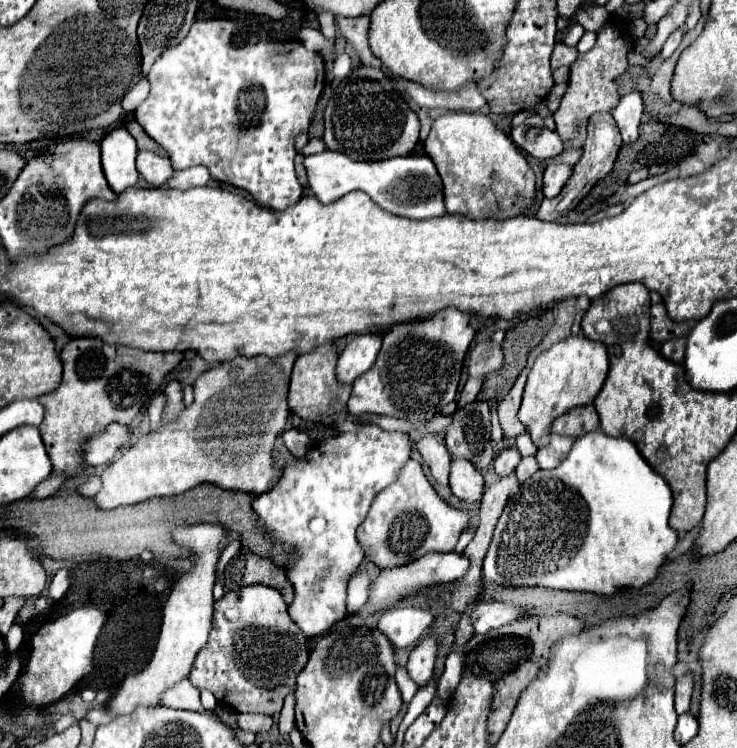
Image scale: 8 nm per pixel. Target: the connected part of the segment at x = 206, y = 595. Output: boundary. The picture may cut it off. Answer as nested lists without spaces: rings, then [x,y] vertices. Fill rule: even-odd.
[[[190,525],[190,527],[174,527],[172,537],[176,545],[192,549],[194,567],[188,573],[180,575],[178,581],[174,583],[168,601],[164,605],[160,637],[154,655],[144,671],[124,679],[120,691],[108,703],[108,711],[112,715],[128,715],[136,707],[158,707],[162,693],[188,677],[196,653],[208,641],[208,633],[212,629],[212,605],[214,605],[212,587],[216,581],[216,563],[220,557],[220,545],[226,539],[226,531],[220,525]]]

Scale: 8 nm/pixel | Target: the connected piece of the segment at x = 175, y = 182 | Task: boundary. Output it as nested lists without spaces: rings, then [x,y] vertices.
[[[188,167],[182,171],[176,171],[170,179],[168,179],[168,187],[172,189],[192,189],[196,185],[208,185],[210,183],[210,173],[206,167]]]

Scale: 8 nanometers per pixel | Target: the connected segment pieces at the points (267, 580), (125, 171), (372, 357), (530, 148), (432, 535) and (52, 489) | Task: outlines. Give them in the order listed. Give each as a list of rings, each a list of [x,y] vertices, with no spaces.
[[[240,549],[238,555],[226,565],[224,571],[224,587],[226,591],[236,591],[242,585],[268,585],[282,593],[284,601],[292,603],[292,583],[286,577],[286,571],[276,567],[266,557],[258,557],[250,553],[250,549]]]
[[[116,127],[110,131],[102,143],[102,169],[108,179],[108,185],[114,193],[122,193],[128,187],[134,187],[138,181],[138,171],[134,165],[136,159],[136,141],[126,127]]]
[[[356,335],[342,355],[338,357],[336,377],[340,383],[354,383],[360,375],[364,375],[376,361],[376,355],[380,351],[380,335]]]
[[[540,115],[528,117],[522,125],[512,129],[512,141],[522,149],[528,151],[536,159],[548,159],[562,153],[564,143],[556,131],[550,131],[544,125]]]
[[[410,459],[404,469],[400,469],[400,477],[396,479],[396,483],[388,485],[386,489],[382,489],[382,493],[376,495],[368,517],[358,527],[356,537],[366,553],[366,561],[374,563],[380,569],[388,569],[412,563],[430,551],[454,551],[460,533],[468,525],[468,513],[462,509],[454,509],[444,499],[440,499],[440,495],[426,479],[422,465]]]
[[[52,475],[52,477],[48,477],[48,481],[42,481],[38,487],[36,487],[36,491],[32,491],[28,497],[30,499],[44,499],[44,497],[50,497],[50,495],[54,495],[58,489],[60,489],[60,485],[66,481],[66,475]]]

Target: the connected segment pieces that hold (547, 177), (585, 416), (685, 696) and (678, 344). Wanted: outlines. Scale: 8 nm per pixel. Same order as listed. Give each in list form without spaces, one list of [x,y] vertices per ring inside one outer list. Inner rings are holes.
[[[548,165],[544,169],[544,189],[542,189],[544,197],[556,197],[570,175],[572,175],[570,165]]]
[[[584,405],[560,415],[552,425],[552,433],[568,435],[576,439],[576,437],[582,437],[584,433],[596,431],[598,425],[600,425],[600,419],[594,405]]]
[[[692,673],[682,675],[676,679],[676,713],[686,713],[690,709],[690,697],[694,689],[694,677]]]
[[[678,337],[678,339],[670,339],[662,345],[662,355],[674,363],[682,363],[684,361],[684,345],[686,345],[686,337]]]

